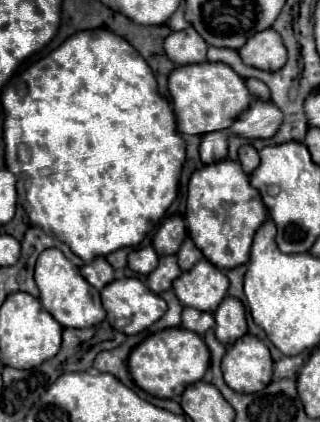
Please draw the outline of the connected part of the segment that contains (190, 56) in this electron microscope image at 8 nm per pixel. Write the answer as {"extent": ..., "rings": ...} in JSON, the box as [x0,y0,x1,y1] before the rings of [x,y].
{"extent":[165,26,207,64],"rings":[[[189,26],[179,32],[171,32],[165,38],[165,54],[175,64],[197,64],[207,60],[207,42],[203,42],[201,34]]]}

